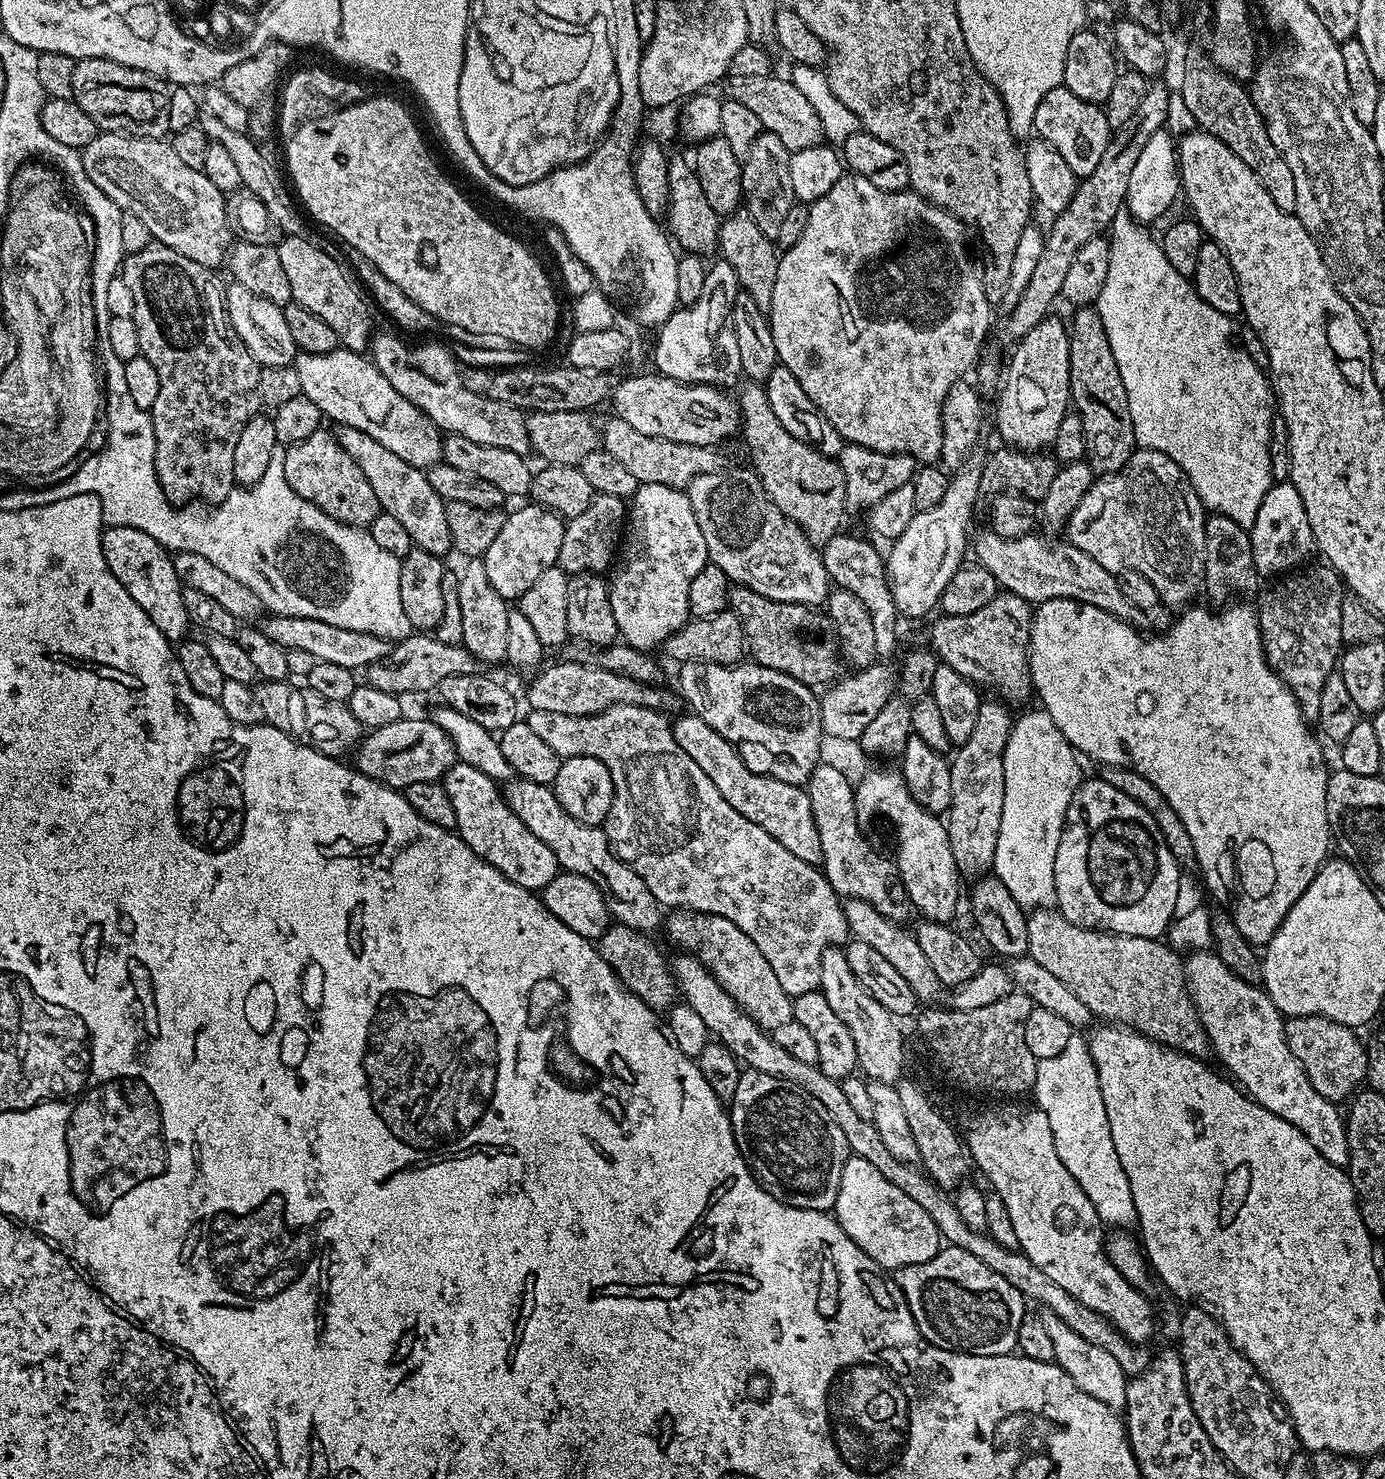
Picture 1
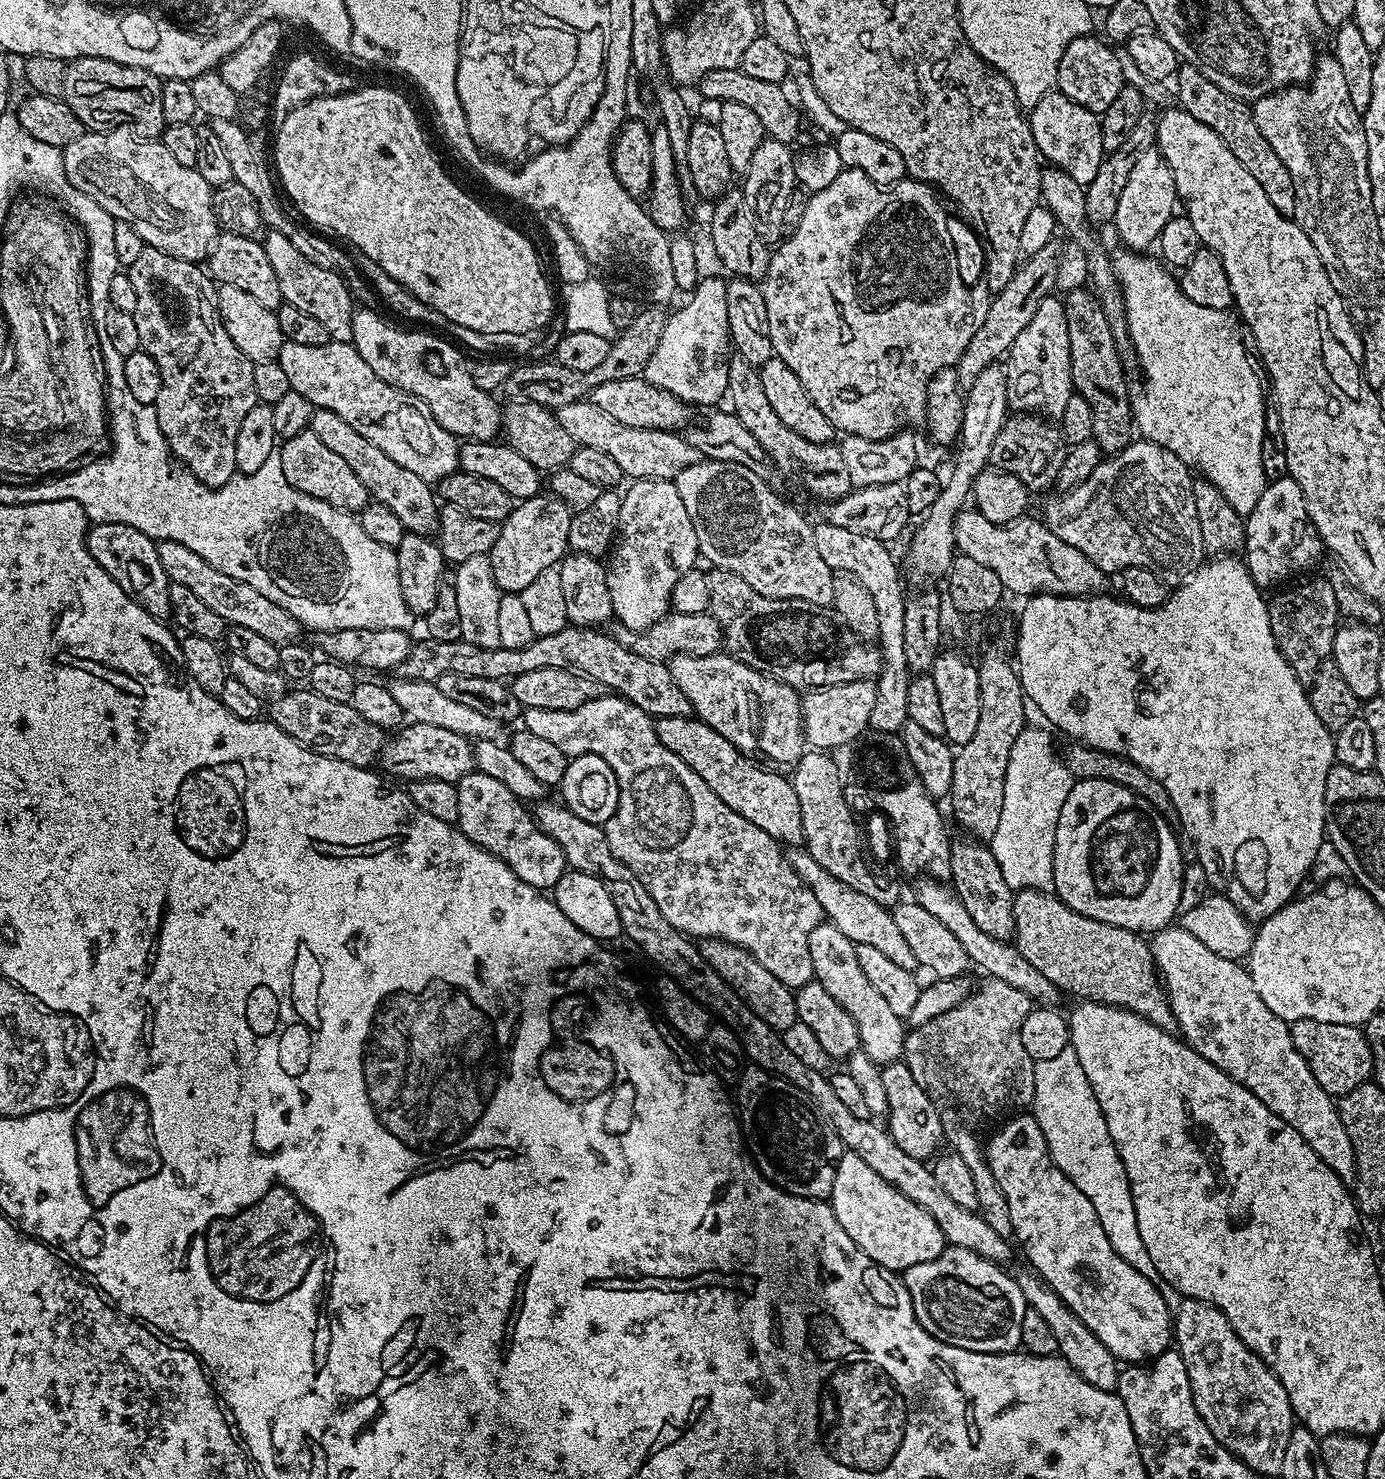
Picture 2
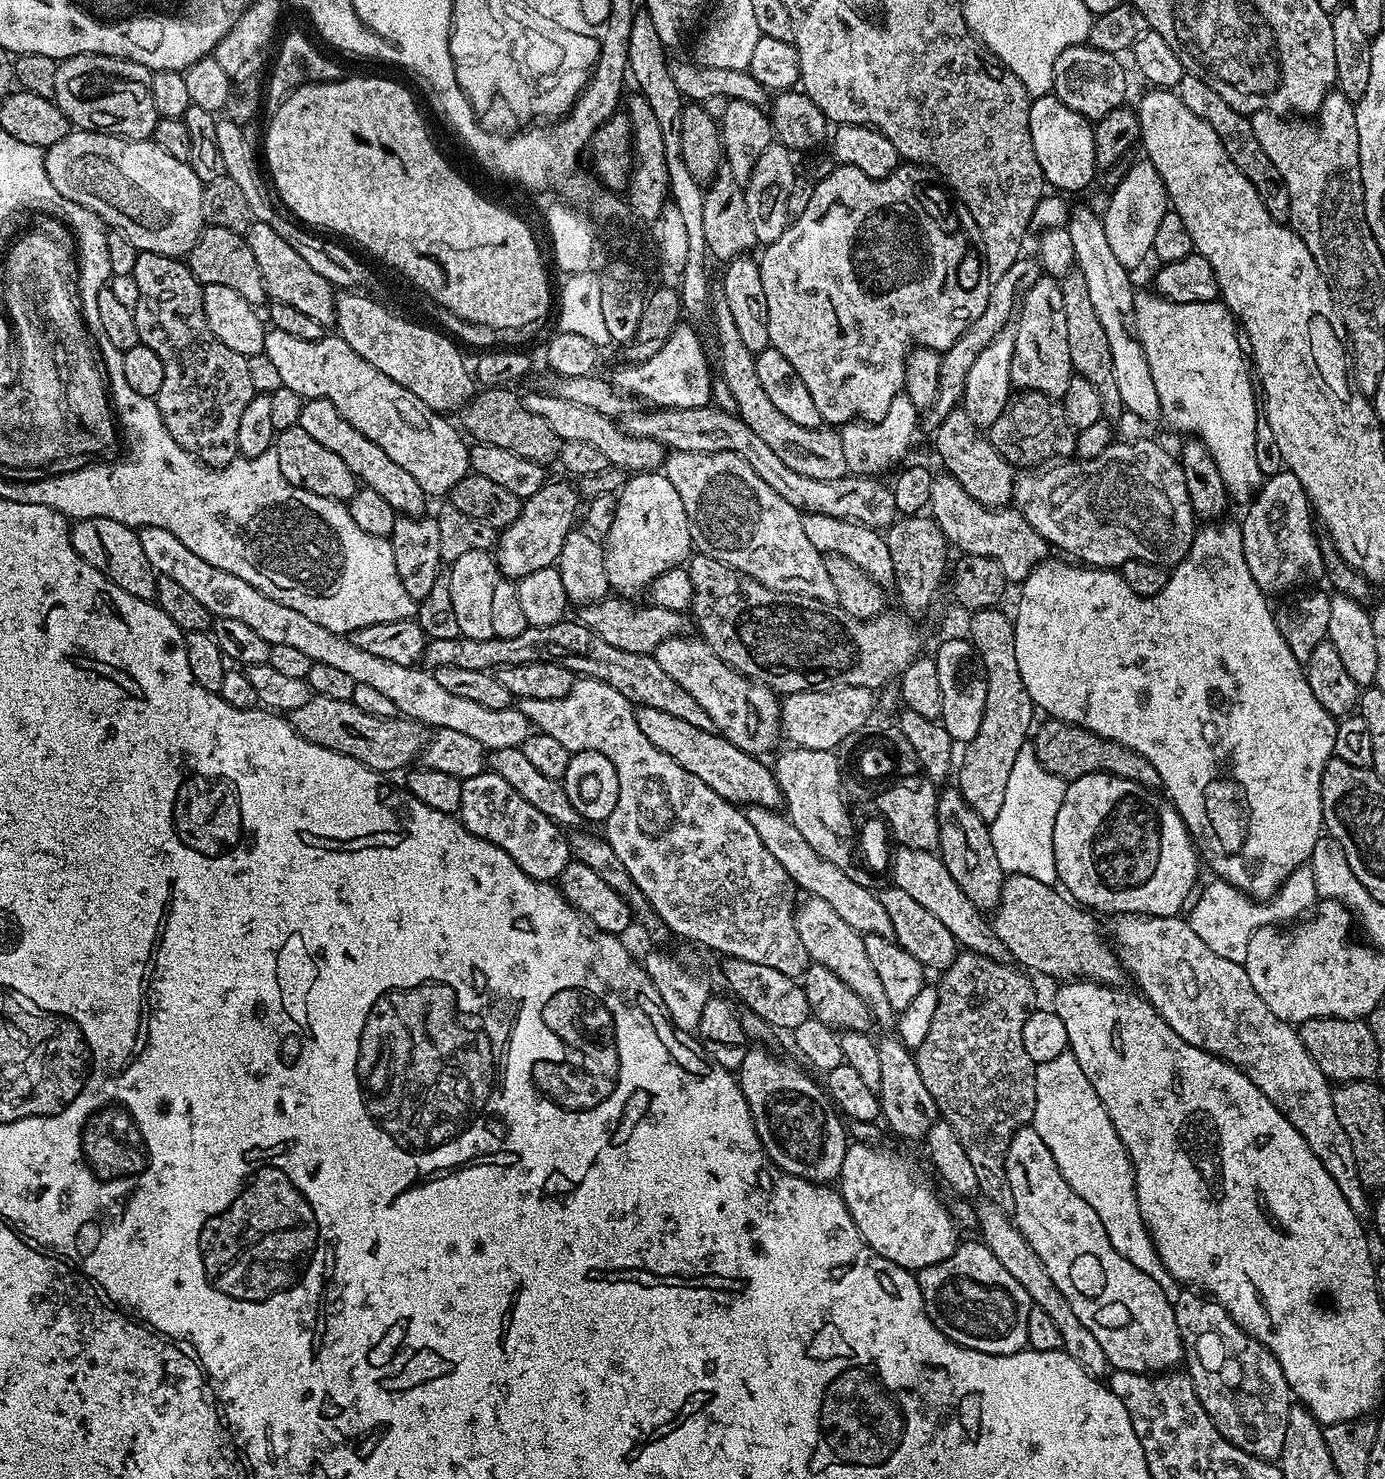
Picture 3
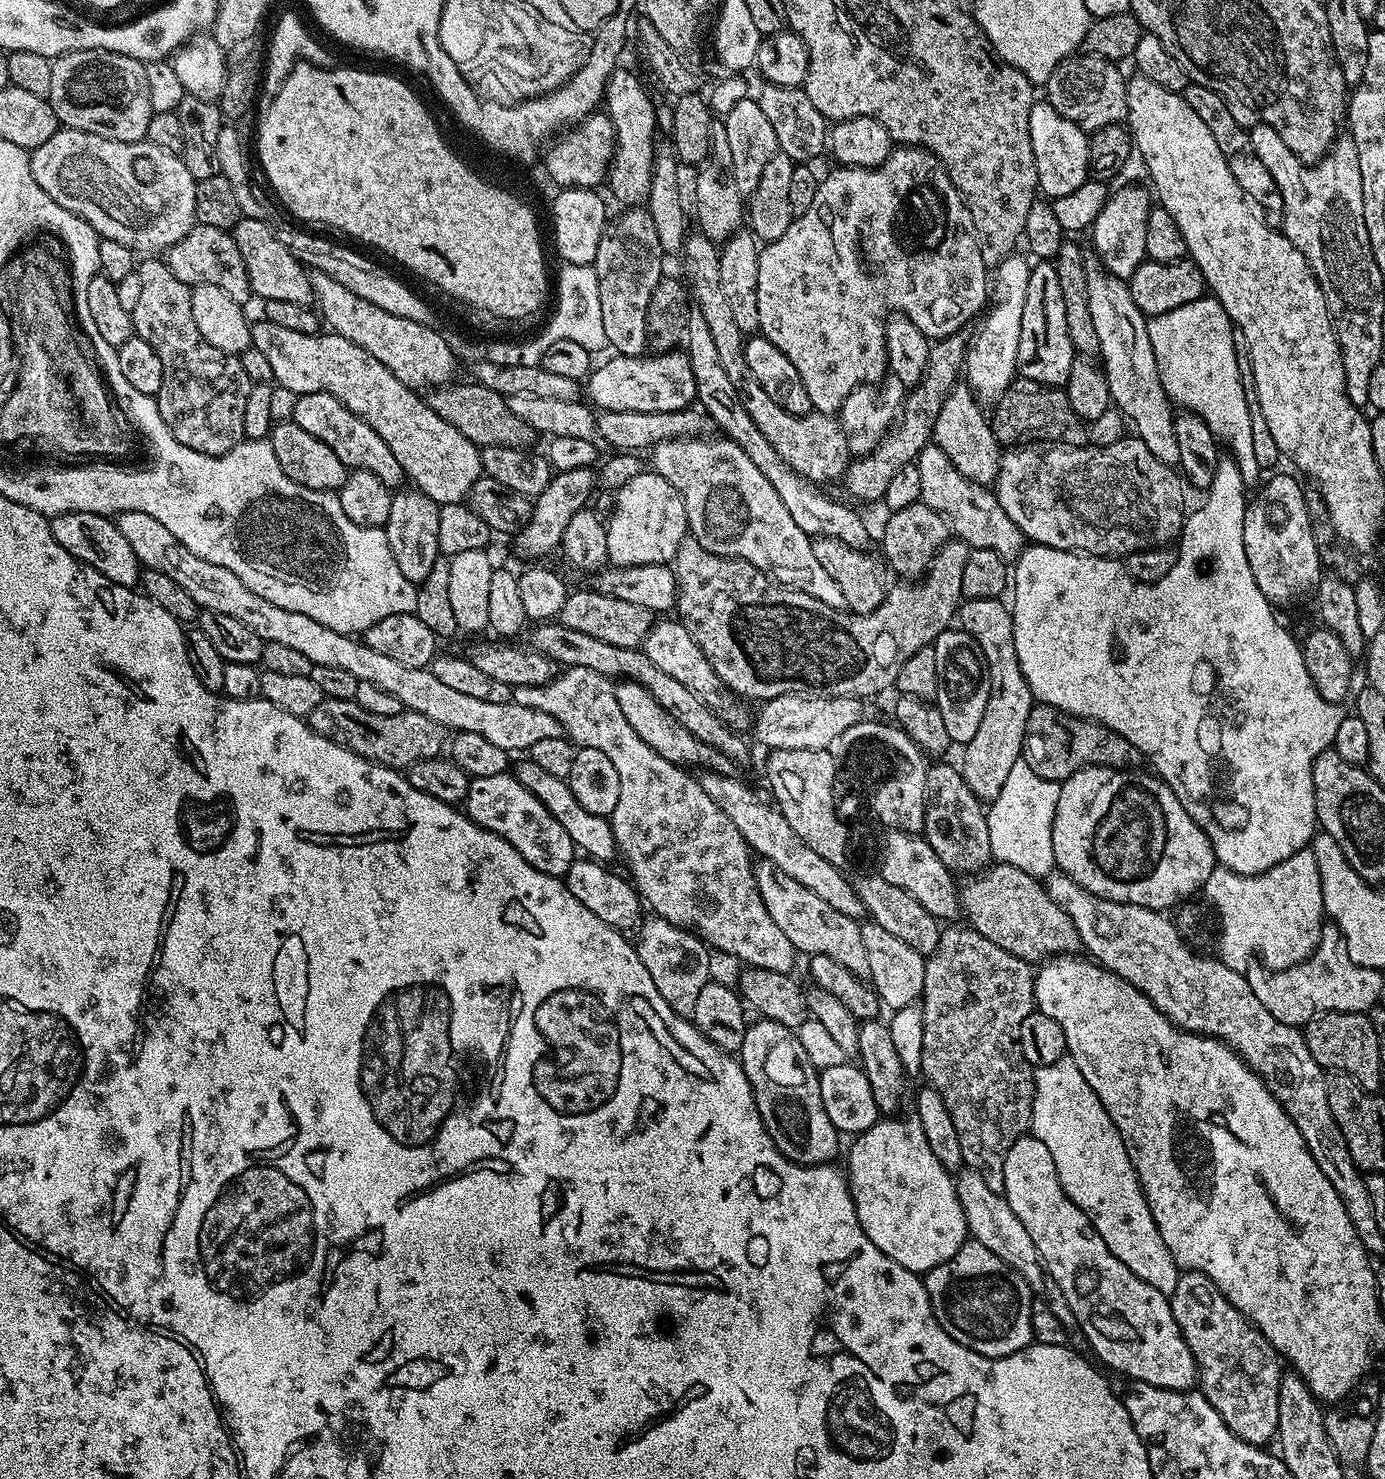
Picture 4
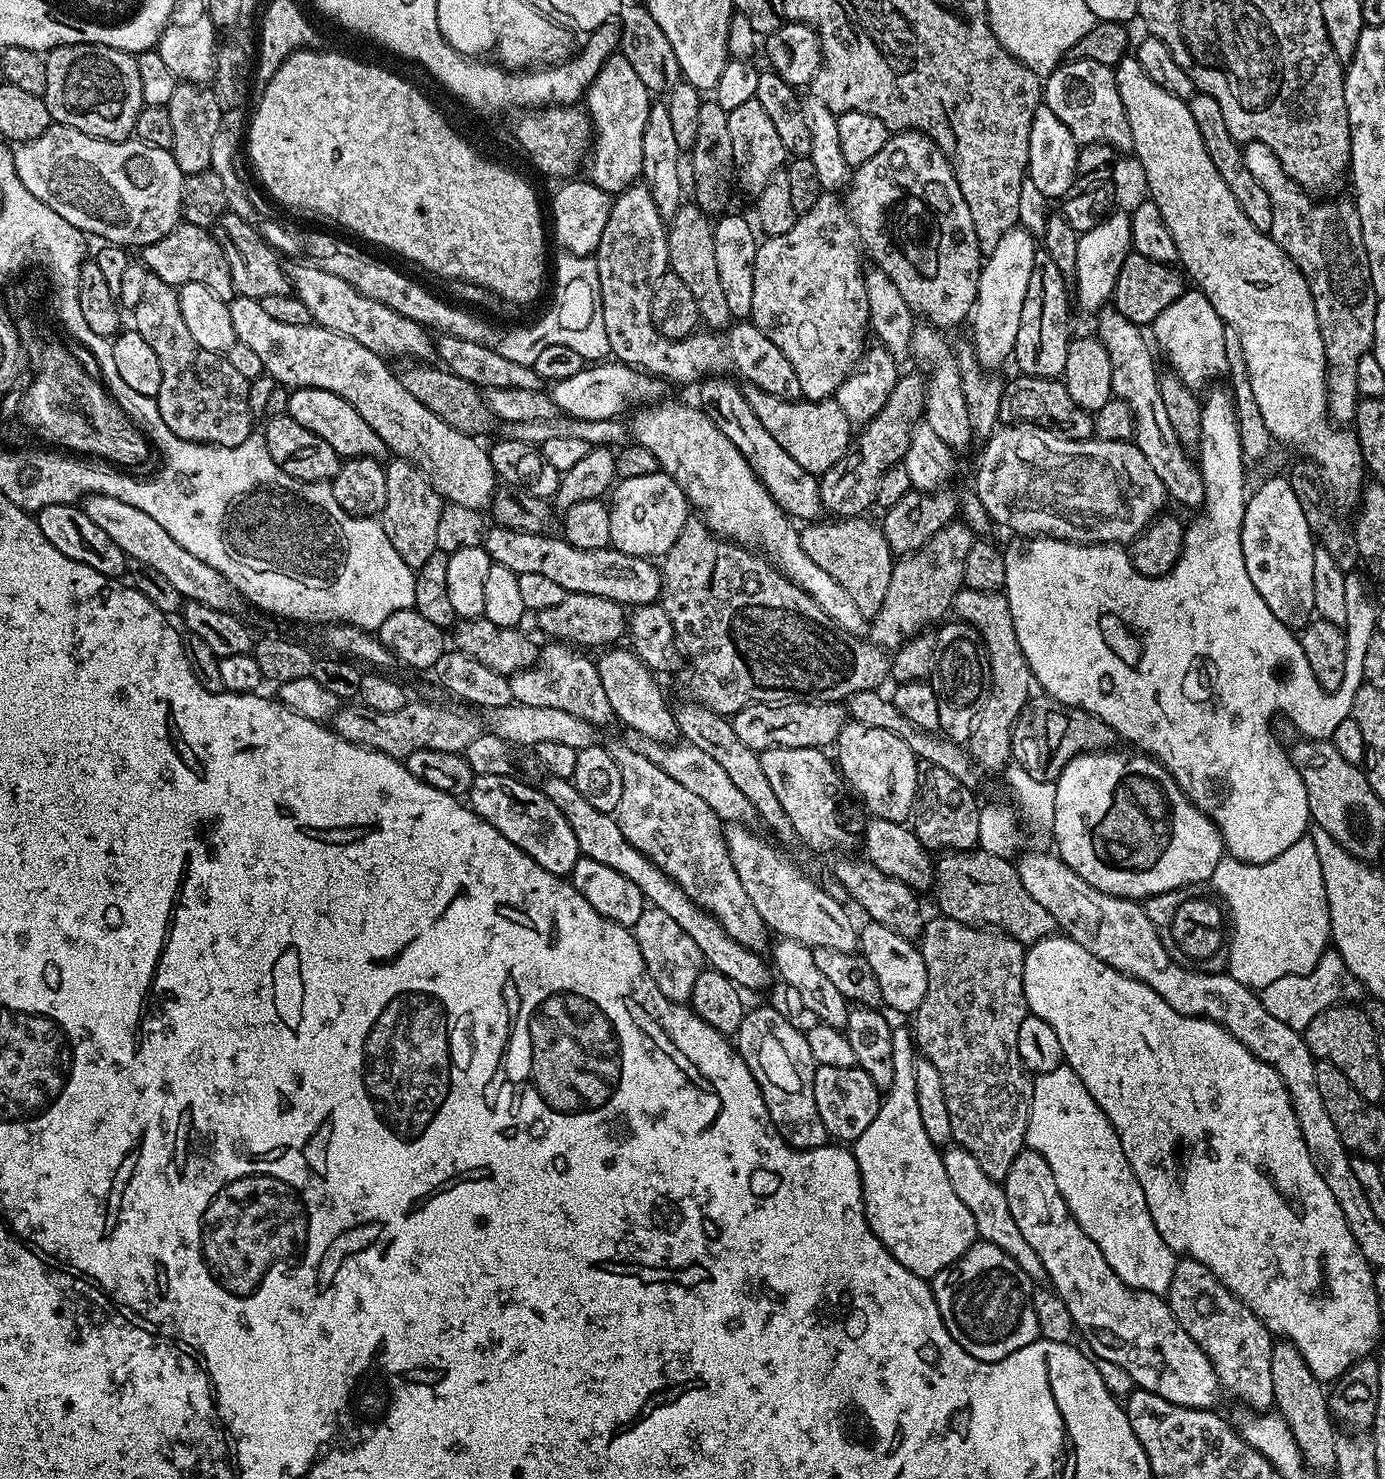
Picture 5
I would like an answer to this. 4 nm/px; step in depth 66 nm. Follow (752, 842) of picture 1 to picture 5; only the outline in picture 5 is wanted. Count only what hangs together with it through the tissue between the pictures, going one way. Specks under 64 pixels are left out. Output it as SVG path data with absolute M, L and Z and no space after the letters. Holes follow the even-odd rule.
M548 642L545 648L543 645L535 664L508 677L513 701L526 706L554 706L593 726L611 721L613 715L610 702L606 702L606 690L602 690L598 670L595 663L591 659L588 661L583 655L587 656L583 651L573 650L562 642ZM620 744L611 753L622 774L622 802L618 802L614 815L622 834L626 834L626 842L650 858L699 908L705 908L734 942L763 953L770 944L770 931L746 890L742 890L738 870L730 862L720 817L698 794L674 782L666 770L654 766L635 747Z

